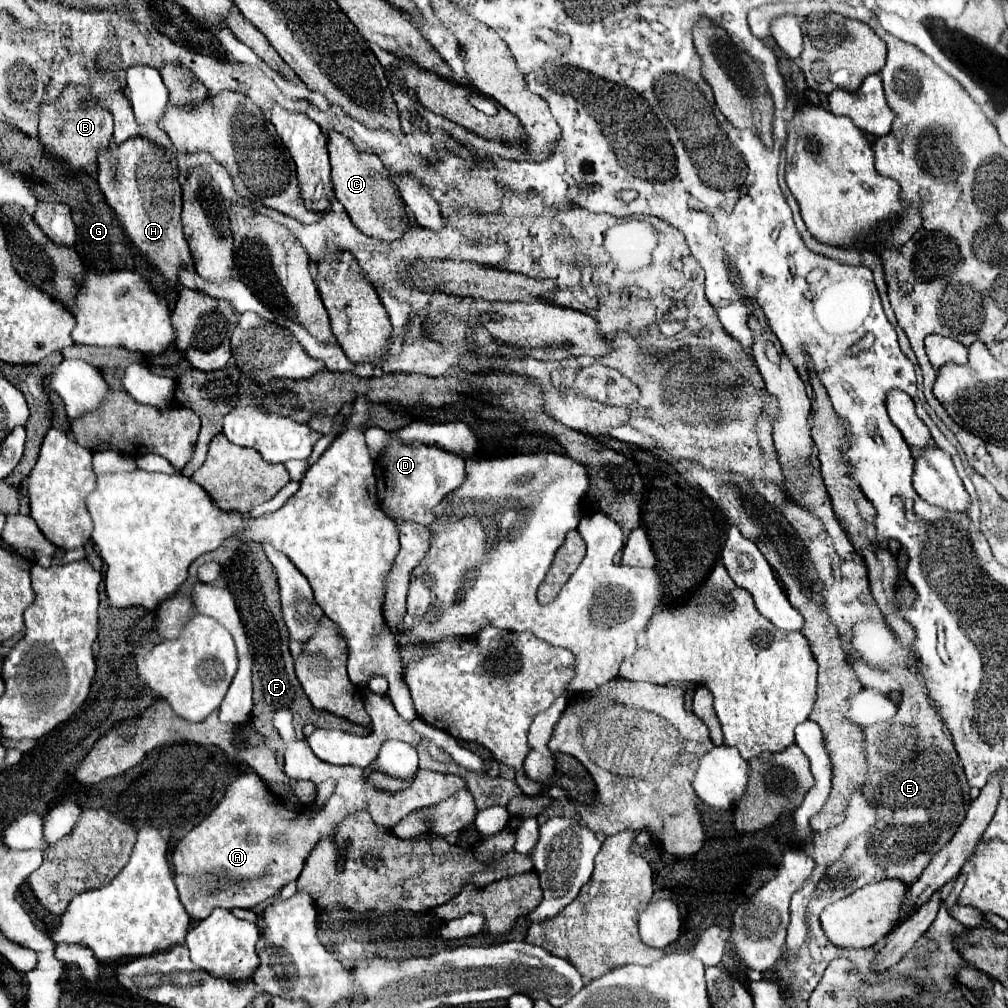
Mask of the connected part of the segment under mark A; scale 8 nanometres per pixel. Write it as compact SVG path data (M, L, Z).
M313 756L313 772L315 772L315 782L321 784L325 780L335 780L335 790L333 790L333 800L327 800L319 810L315 810L315 806L293 806L293 808L265 808L265 806L257 806L255 800L255 786L247 786L243 790L237 790L237 802L235 802L235 794L233 794L233 808L231 808L231 800L229 800L229 808L223 810L223 800L217 804L217 808L199 824L195 826L191 832L187 832L187 836L183 840L179 840L179 844L173 850L173 868L175 868L175 884L179 886L179 898L185 906L185 910L189 912L189 916L193 920L201 920L207 918L211 914L213 908L221 906L225 910L233 910L233 908L253 908L255 904L271 898L273 894L277 894L285 884L289 884L291 880L297 880L297 876L303 870L303 864L307 860L307 856L311 854L311 850L317 846L317 842L329 834L333 834L337 830L337 826L345 820L345 816L357 812L357 810L365 810L371 814L373 822L385 828L393 828L401 818L405 818L409 812L419 810L423 806L433 806L439 804L441 800L447 800L449 796L455 794L455 790L465 788L465 780L461 776L455 774L443 774L443 772L433 772L433 770L419 770L417 776L413 778L413 784L407 790L401 792L385 792L379 788L373 788L371 784L367 784L367 772L369 768L357 768L357 766L333 766L333 764L325 764L323 760Z

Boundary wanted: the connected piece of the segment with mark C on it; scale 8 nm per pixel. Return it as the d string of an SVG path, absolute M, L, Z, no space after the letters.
M331 130L327 138L329 138L333 190L337 200L345 206L347 214L355 222L355 226L363 234L379 240L387 240L387 242L399 240L405 228L411 226L411 218L405 208L405 202L399 196L397 186L389 180L389 170L383 166L377 154L357 150L347 136Z

